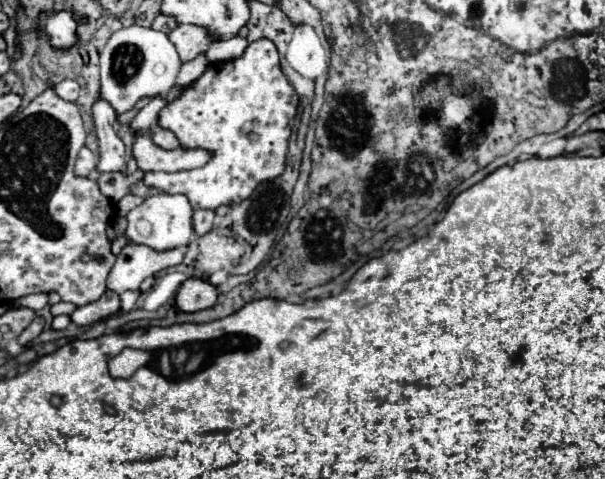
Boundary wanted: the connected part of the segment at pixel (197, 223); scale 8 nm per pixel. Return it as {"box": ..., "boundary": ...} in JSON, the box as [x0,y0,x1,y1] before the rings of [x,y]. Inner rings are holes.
{"box":[192,210,216,236],"boundary":[[[196,210],[196,212],[194,212],[192,222],[194,222],[194,230],[196,230],[198,236],[204,236],[206,232],[212,230],[214,216],[216,216],[214,210]]]}

